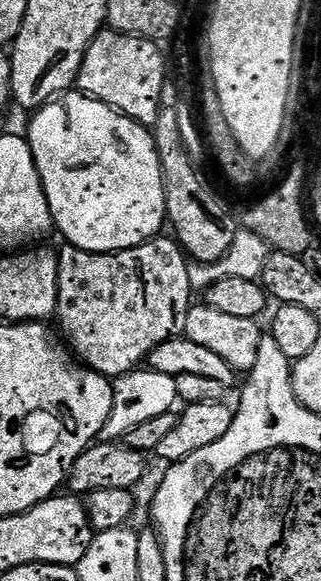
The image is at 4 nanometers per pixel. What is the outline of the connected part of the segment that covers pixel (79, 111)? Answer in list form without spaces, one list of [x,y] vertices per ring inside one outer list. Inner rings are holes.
[[[69,91],[35,110],[31,114],[32,122],[28,125],[26,140],[30,151],[34,155],[34,163],[38,167],[38,175],[44,184],[44,194],[48,200],[48,206],[52,212],[52,224],[65,238],[67,244],[84,249],[88,253],[117,253],[123,249],[129,249],[140,245],[144,241],[150,241],[165,228],[168,212],[166,211],[166,195],[164,194],[164,176],[160,166],[160,156],[156,150],[156,138],[145,126],[137,121],[132,121],[125,113],[111,109],[106,103],[95,101],[92,97],[79,91]]]

